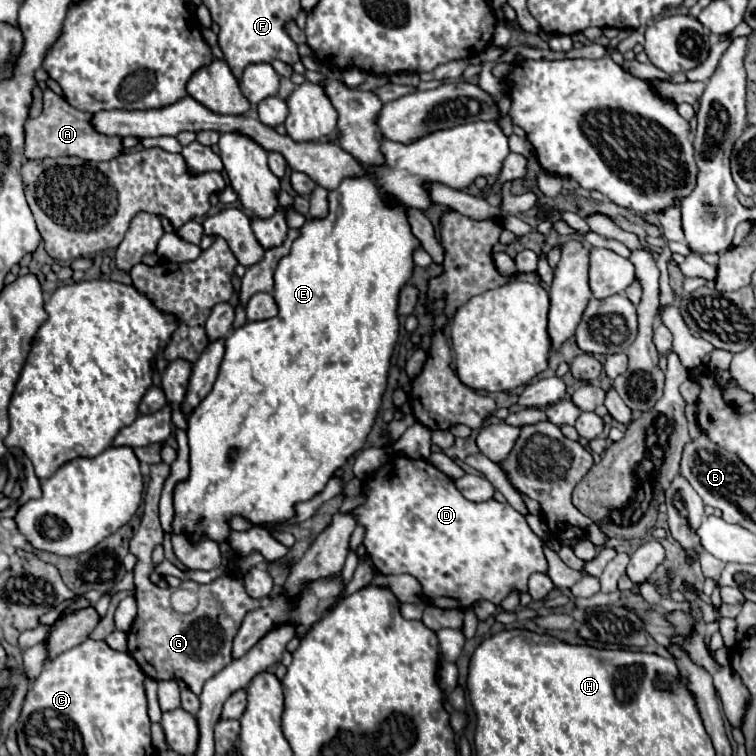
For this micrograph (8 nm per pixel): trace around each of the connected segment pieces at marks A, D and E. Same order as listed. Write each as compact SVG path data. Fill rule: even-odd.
M45 90L43 94L43 112L37 118L29 118L27 128L27 140L25 140L25 156L31 160L43 160L47 156L79 156L83 160L93 162L105 162L113 160L123 152L123 140L121 136L107 136L95 130L91 124L93 114L75 110L67 100L57 96L53 90Z
M397 456L373 474L365 490L367 502L355 508L355 512L359 512L359 524L365 526L363 546L377 572L415 576L421 582L427 600L439 608L465 610L479 600L501 604L515 588L527 592L527 576L531 576L531 572L547 572L543 540L531 532L521 512L495 500L479 504L467 500L449 476L425 460Z
M473 122L473 124L459 124L447 130L437 130L433 134L421 136L409 144L401 142L391 142L381 138L381 154L383 154L383 164L379 166L369 166L363 176L355 178L345 178L339 188L331 190L327 194L329 202L329 212L325 218L307 218L307 222L299 228L299 238L293 242L291 252L279 260L279 266L275 270L275 302L279 306L279 314L269 320L261 322L247 322L241 328L235 328L231 336L225 338L225 356L219 364L219 374L213 384L213 390L207 394L207 398L201 402L201 406L191 414L189 418L189 446L191 446L191 474L185 482L177 484L175 488L175 522L173 528L175 532L191 532L193 540L199 540L203 536L211 540L227 540L229 538L229 524L227 520L235 514L251 520L253 524L279 524L295 514L293 504L299 500L311 500L317 496L333 472L363 448L367 434L375 422L375 416L381 408L381 396L387 388L387 374L391 366L391 354L399 336L399 316L397 316L397 304L399 304L399 290L409 282L413 276L413 252L421 248L421 242L413 236L411 224L407 220L407 208L415 208L419 212L427 212L433 206L433 200L429 196L427 186L429 184L445 184L453 190L463 190L467 188L477 176L491 176L499 174L505 156L509 154L509 144L507 136L499 132L497 124L491 122ZM385 198L391 198L393 204L389 206Z

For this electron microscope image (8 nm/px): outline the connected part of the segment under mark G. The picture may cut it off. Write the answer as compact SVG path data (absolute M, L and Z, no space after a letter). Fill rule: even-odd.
M161 462L149 466L149 486L145 494L145 514L141 520L139 530L129 540L129 552L137 558L133 568L135 576L135 598L137 598L137 618L127 632L129 654L141 666L141 670L151 676L153 680L183 680L197 696L203 690L203 684L223 670L231 658L231 644L241 626L241 620L247 612L261 606L259 600L247 596L243 586L243 576L235 572L225 572L209 584L199 584L193 580L183 580L181 586L191 590L199 596L199 604L189 614L179 614L171 608L171 594L173 588L159 588L149 580L149 574L155 568L151 560L153 548L163 544L163 528L159 524L159 496L167 476L171 474L171 466Z

